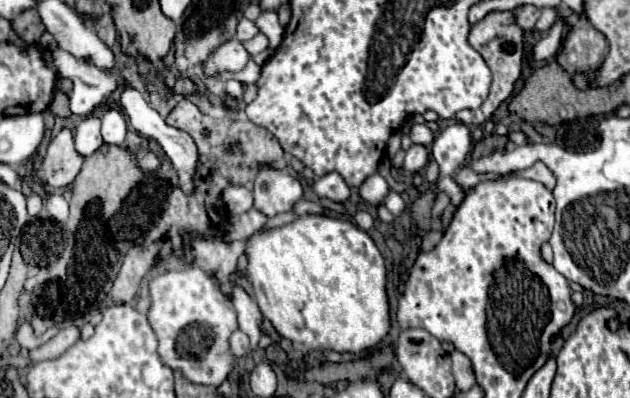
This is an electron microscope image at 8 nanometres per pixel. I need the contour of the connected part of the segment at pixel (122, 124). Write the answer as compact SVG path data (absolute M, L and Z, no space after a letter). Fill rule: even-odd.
M109 109L101 117L101 135L107 145L123 145L127 131L127 119L121 109Z

